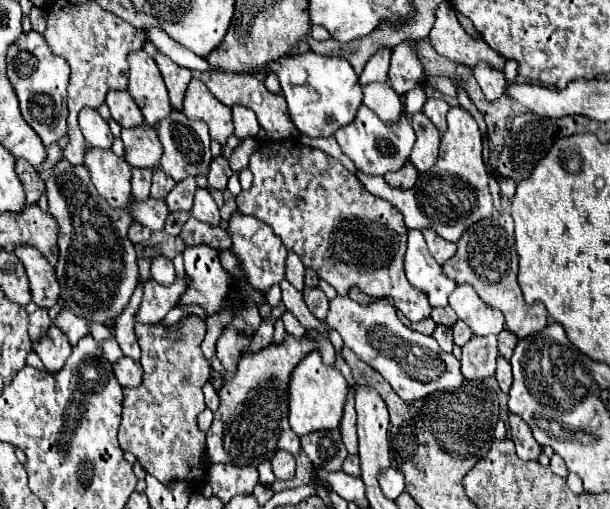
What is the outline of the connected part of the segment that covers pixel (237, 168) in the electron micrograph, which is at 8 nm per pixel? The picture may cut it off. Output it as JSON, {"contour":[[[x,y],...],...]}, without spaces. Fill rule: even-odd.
{"contour":[[[245,138],[245,140],[235,148],[235,152],[233,152],[231,160],[229,160],[231,170],[233,170],[233,172],[241,172],[243,168],[247,168],[249,156],[251,156],[255,150],[257,150],[255,138]]]}

